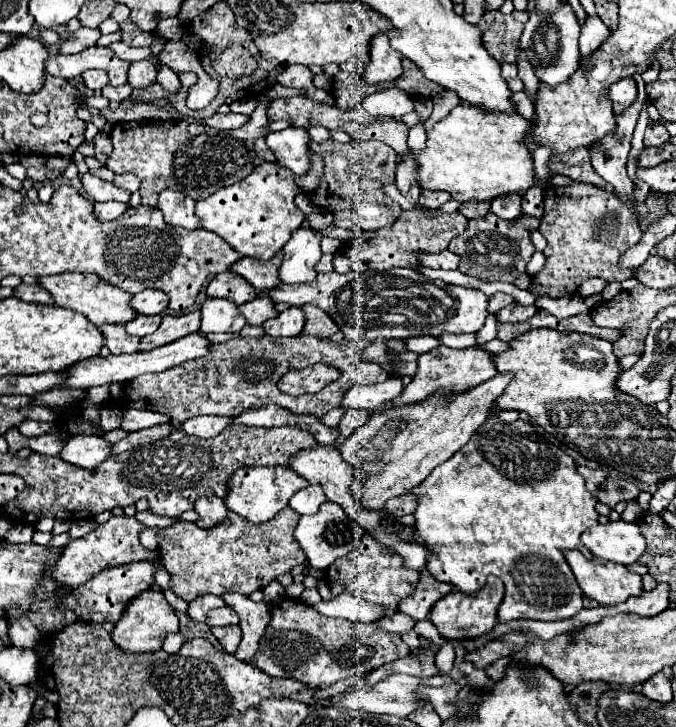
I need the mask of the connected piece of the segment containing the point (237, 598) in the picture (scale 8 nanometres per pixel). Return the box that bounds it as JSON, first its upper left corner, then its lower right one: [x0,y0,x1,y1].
[224,593,272,661]

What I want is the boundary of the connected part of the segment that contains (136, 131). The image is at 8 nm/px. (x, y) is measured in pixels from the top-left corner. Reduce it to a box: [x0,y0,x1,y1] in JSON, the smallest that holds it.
[106,97,270,207]

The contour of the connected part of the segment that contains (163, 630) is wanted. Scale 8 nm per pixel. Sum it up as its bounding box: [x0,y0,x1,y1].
[112,589,180,653]

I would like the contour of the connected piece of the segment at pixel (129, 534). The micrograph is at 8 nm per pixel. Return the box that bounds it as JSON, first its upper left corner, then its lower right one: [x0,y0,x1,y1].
[46,517,160,593]

